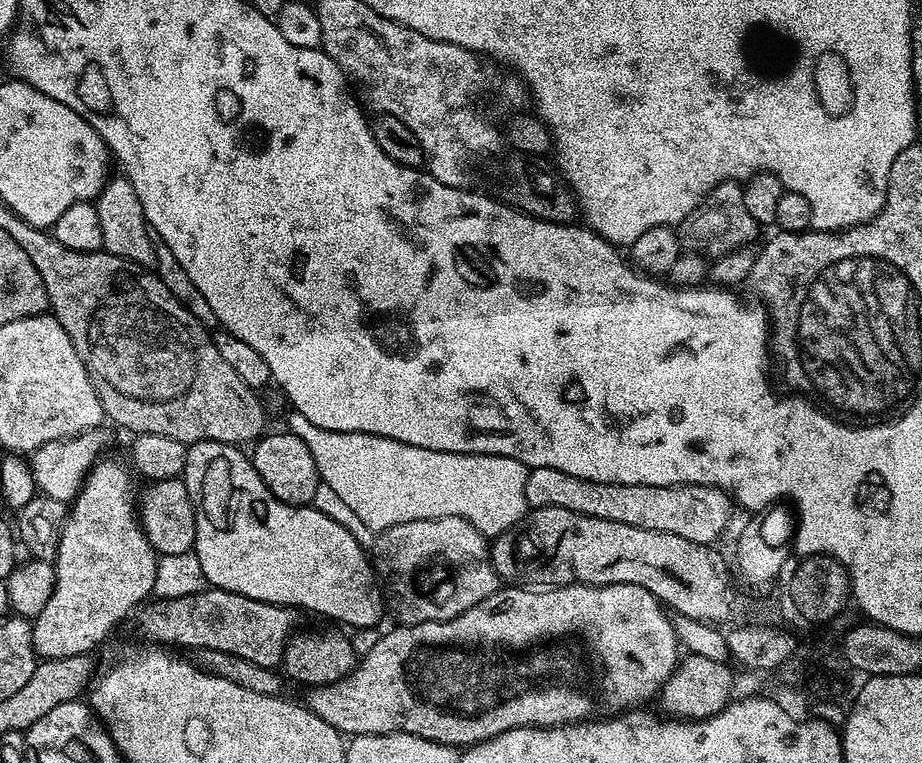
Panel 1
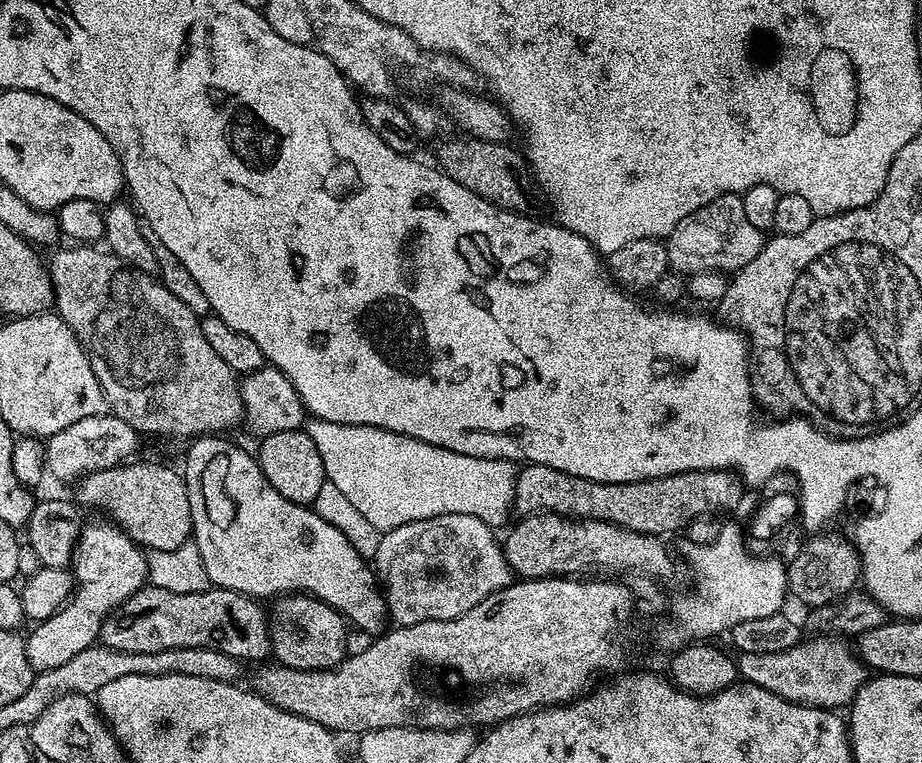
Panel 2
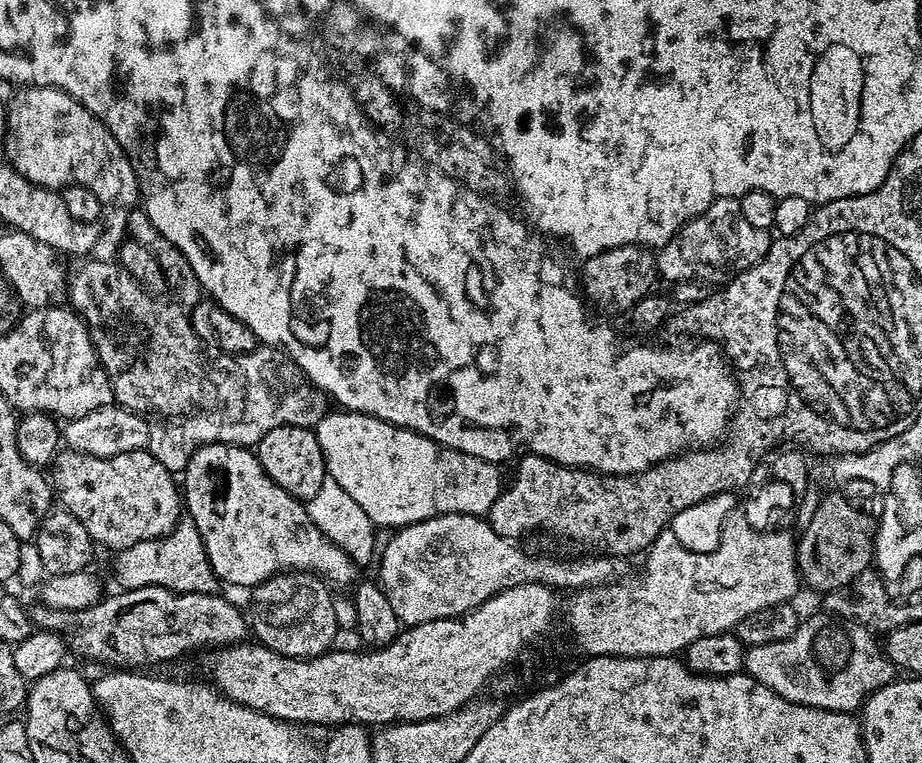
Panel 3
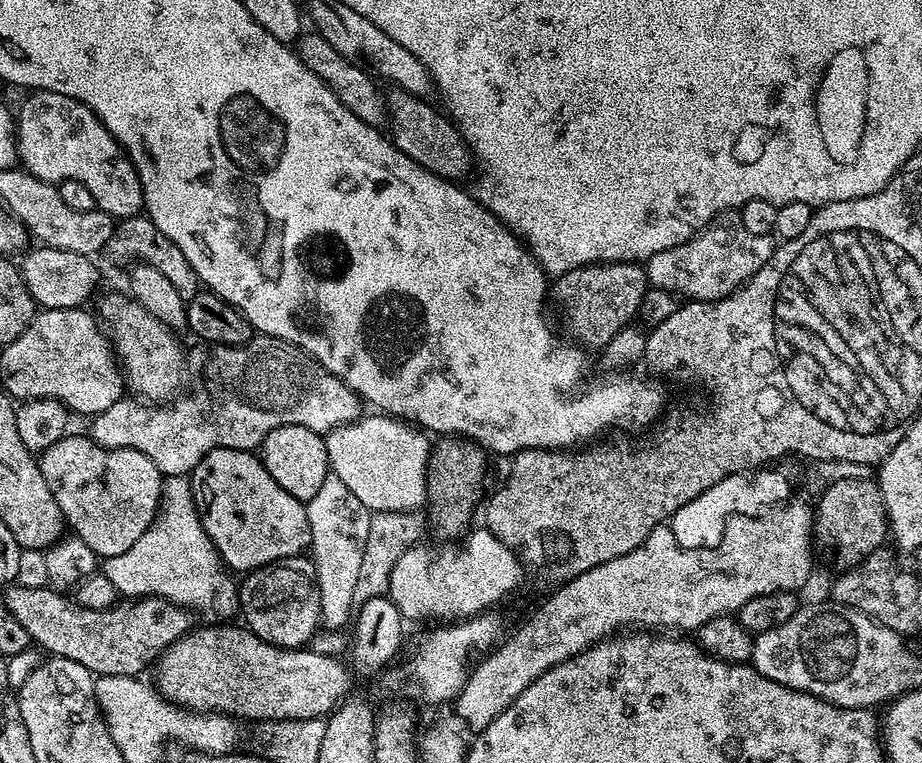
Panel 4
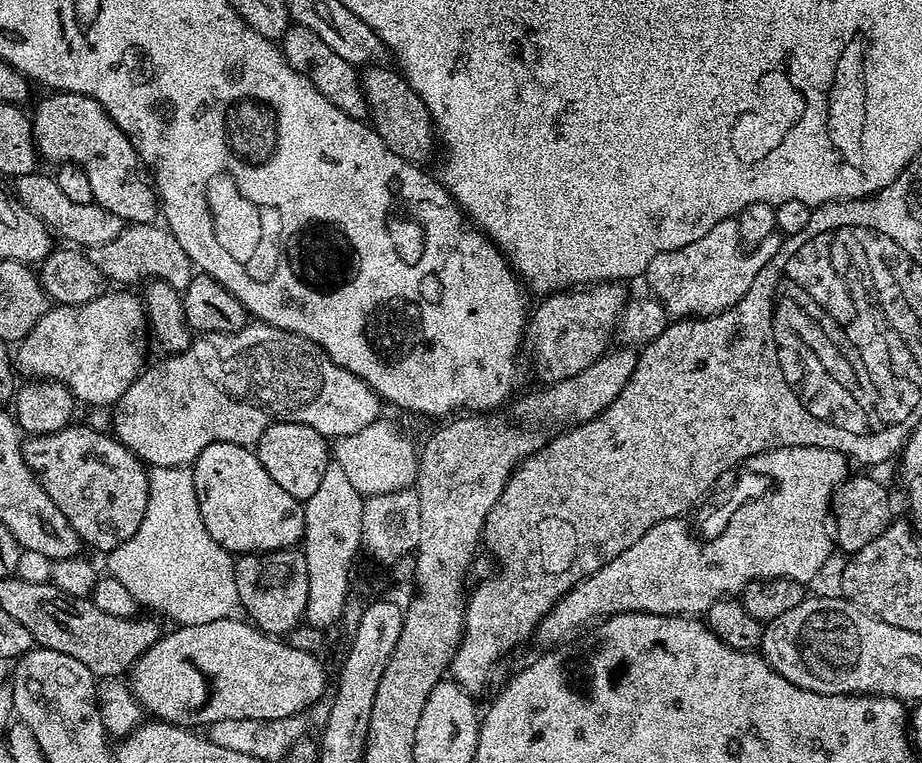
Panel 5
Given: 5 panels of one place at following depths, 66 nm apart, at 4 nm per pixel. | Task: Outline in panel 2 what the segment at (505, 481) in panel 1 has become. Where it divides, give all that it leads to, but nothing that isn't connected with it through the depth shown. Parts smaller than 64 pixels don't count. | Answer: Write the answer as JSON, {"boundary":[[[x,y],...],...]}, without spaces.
{"boundary":[[[309,419],[306,430],[318,446],[326,480],[338,486],[351,503],[379,530],[438,515],[466,514],[498,526],[513,511],[518,468],[511,460],[458,454],[365,424],[339,424]]]}

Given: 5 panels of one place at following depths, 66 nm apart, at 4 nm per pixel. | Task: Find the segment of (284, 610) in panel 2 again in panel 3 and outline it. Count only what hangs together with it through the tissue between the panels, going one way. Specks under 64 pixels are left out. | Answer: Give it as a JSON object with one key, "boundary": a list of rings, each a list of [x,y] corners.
{"boundary":[[[280,572],[251,589],[250,628],[255,639],[286,658],[312,660],[333,647],[338,633],[333,589],[311,572]]]}

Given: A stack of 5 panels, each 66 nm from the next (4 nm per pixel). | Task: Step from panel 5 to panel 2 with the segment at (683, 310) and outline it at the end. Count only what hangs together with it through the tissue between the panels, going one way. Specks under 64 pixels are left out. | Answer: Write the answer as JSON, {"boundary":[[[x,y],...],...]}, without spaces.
{"boundary":[[[727,192],[725,196],[714,198],[706,206],[702,206],[694,214],[690,214],[667,237],[668,262],[671,271],[681,274],[695,272],[714,271],[725,274],[735,274],[746,266],[746,262],[754,262],[758,254],[764,248],[765,233],[758,230],[746,219],[746,210],[742,207],[742,195],[735,192]]]}

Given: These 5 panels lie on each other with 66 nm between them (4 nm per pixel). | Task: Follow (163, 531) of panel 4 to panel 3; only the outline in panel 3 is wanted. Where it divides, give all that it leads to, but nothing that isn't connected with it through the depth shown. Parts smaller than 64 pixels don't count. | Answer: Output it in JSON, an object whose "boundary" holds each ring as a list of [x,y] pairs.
{"boundary":[[[191,518],[181,519],[169,536],[156,540],[138,542],[132,548],[123,549],[116,560],[116,580],[121,589],[142,586],[162,586],[175,592],[215,593],[218,581],[206,558],[206,546],[202,546],[202,534],[194,526]]]}

